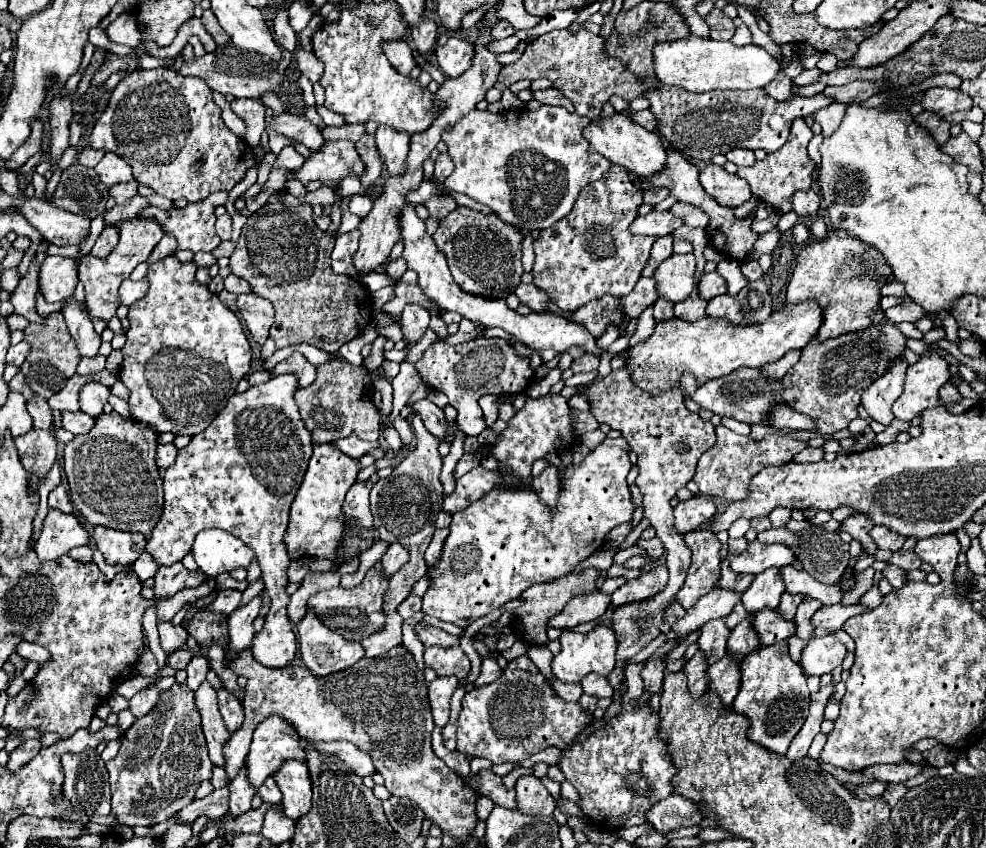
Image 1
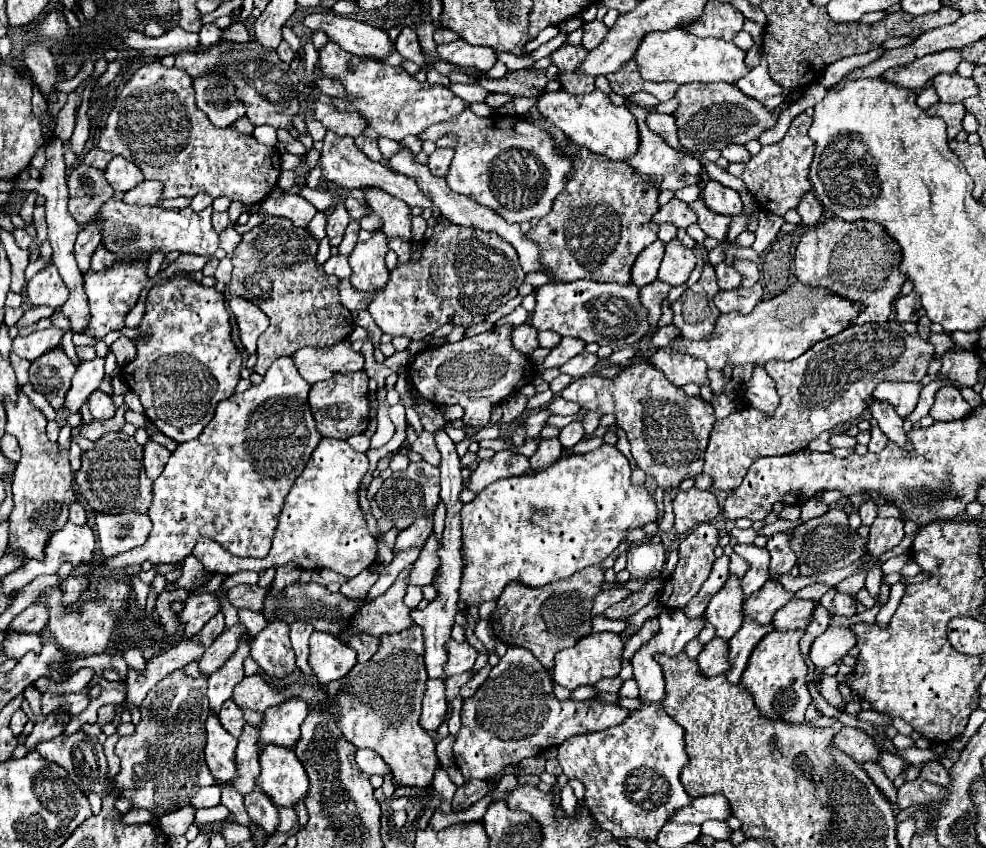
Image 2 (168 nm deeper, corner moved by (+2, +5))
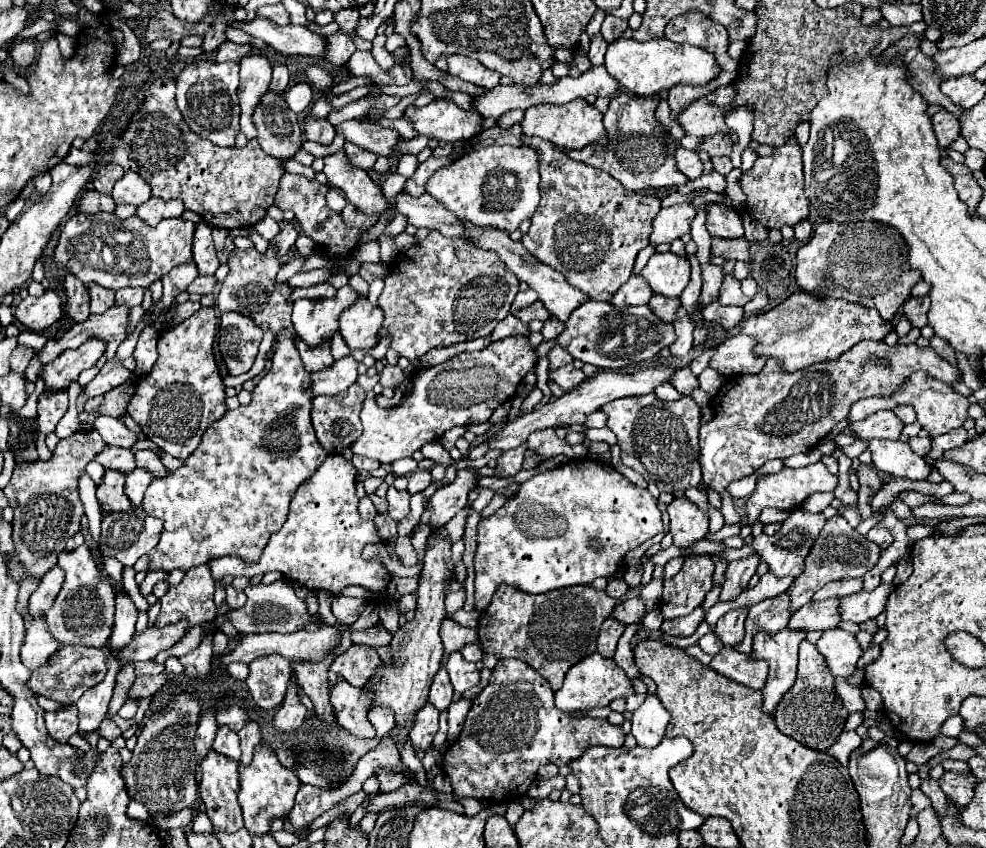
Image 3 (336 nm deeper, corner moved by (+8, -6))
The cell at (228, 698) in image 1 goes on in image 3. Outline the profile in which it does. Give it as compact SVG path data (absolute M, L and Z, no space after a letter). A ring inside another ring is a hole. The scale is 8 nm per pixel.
M218 727L218 733L216 733L212 749L216 753L228 757L228 759L234 759L234 761L240 759L240 739L230 727Z

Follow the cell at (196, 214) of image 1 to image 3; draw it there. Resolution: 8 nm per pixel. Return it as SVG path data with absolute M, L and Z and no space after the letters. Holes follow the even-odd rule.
M76 213L60 233L54 263L58 271L72 273L84 285L98 283L112 291L122 287L150 287L172 267L192 261L194 227L194 223L184 219L164 219L156 227L146 227L136 215L120 221L112 219L110 213Z

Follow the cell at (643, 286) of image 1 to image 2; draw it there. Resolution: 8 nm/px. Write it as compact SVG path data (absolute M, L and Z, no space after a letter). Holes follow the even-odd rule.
M654 280L652 284L646 284L644 288L640 288L640 302L644 304L646 312L648 312L648 318L650 318L650 324L652 324L652 330L656 328L660 316L662 316L662 298L666 298L670 292L670 286L660 282L660 280Z

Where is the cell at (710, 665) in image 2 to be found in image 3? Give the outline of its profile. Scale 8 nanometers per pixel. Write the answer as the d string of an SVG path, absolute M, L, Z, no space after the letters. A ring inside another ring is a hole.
M724 647L712 659L710 667L718 671L720 675L752 689L762 689L766 683L766 675L768 675L768 667L766 663L762 663L762 659L752 659L752 655L744 655L728 647Z

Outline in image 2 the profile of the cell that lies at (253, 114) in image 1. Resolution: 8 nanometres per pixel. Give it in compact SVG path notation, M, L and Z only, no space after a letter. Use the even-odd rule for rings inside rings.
M210 74L194 80L196 106L206 112L214 126L232 126L236 118L244 116L246 108L234 94L234 88L216 82Z

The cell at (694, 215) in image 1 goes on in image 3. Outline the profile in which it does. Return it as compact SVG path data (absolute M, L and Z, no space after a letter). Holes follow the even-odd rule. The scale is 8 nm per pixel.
M744 237L740 239L712 239L712 255L720 255L724 259L734 261L750 261L752 243Z

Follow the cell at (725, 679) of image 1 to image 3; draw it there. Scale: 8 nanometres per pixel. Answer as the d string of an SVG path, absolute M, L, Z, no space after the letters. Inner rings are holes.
M782 593L780 597L764 599L764 601L752 605L748 609L748 617L746 617L746 637L736 647L736 651L750 653L752 639L758 633L758 629L764 629L766 633L774 635L776 631L782 631L788 625L792 613L794 611L790 611L790 597L786 593Z

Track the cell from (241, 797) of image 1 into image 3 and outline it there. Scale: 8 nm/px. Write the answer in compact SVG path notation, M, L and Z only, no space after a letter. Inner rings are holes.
M248 721L246 727L242 727L242 731L238 733L240 737L240 743L242 743L242 757L240 757L240 765L248 765L252 761L252 753L254 753L254 747L260 743L262 739L262 733L260 733L260 727L258 723L254 721Z

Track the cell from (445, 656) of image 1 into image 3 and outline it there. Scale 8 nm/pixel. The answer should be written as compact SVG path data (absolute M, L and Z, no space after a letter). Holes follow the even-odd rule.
M452 653L448 659L448 677L454 687L454 691L464 693L470 687L476 687L480 683L480 671L474 663L468 663L460 653Z

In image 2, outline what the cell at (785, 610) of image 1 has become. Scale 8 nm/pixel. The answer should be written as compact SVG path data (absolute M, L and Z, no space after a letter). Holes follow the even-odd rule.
M810 584L798 592L794 592L794 598L802 598L802 600L820 600L824 596L824 592L828 590L830 586L826 584Z

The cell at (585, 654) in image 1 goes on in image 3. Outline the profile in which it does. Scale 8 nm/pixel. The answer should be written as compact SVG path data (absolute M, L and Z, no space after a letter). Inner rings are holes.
M592 653L566 673L564 685L562 689L556 691L554 697L556 707L560 711L590 711L594 707L608 707L614 699L618 697L626 699L630 695L634 695L634 685L630 677L626 677L626 673L612 659L604 659L602 655Z

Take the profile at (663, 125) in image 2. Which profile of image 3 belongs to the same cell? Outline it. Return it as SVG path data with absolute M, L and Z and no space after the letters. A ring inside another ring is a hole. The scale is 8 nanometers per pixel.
M678 147L676 149L676 163L678 163L678 169L688 179L696 179L702 175L702 161L700 161L696 151L688 151L684 147Z

